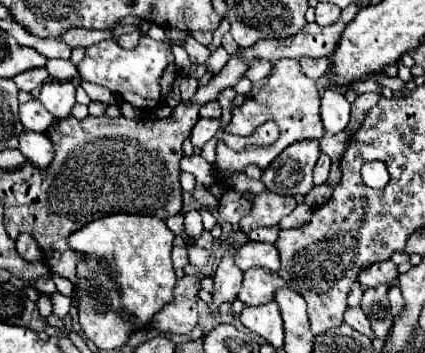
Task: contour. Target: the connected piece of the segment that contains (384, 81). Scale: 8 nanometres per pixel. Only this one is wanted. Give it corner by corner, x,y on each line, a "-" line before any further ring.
383,73
373,75
373,79
384,87
388,86
393,92
400,91
406,83
399,77
388,77

